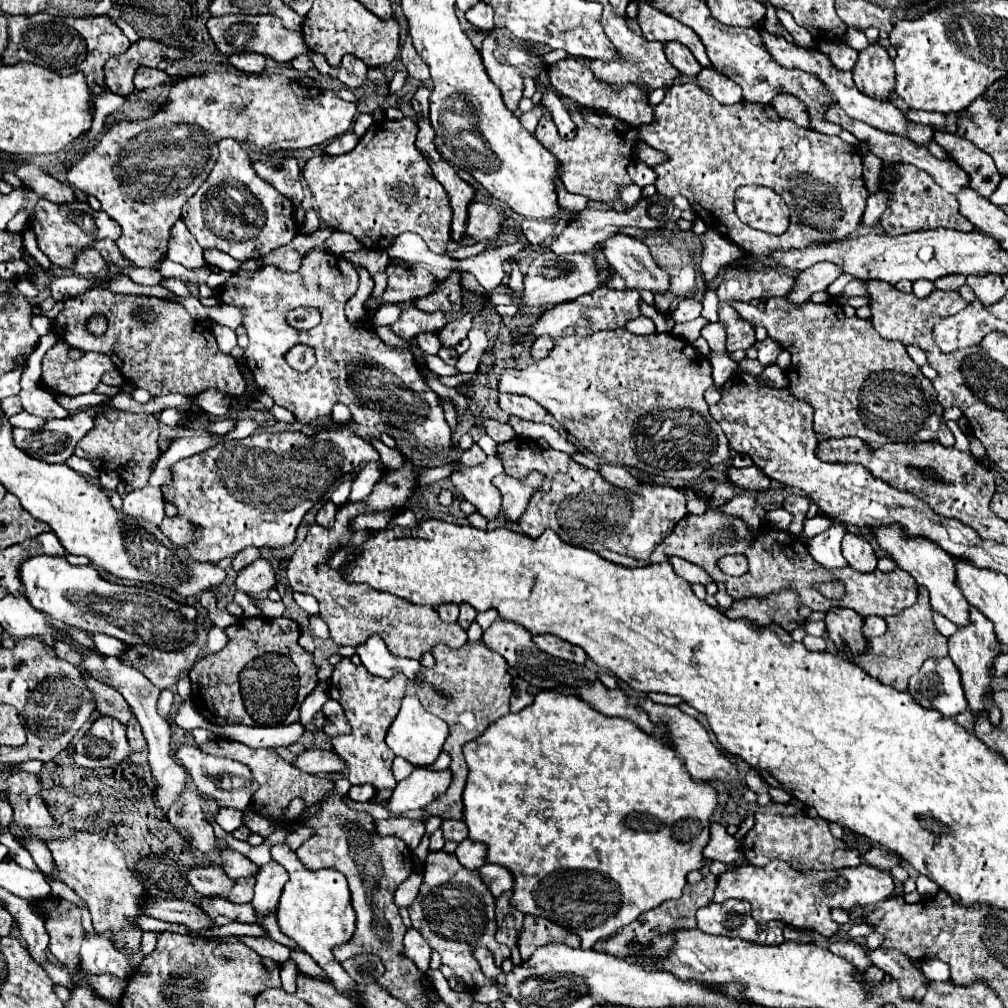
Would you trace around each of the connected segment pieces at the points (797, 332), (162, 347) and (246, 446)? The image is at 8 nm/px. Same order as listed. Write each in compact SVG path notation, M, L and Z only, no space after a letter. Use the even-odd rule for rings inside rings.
M769 298L767 310L759 312L759 308L751 304L733 302L743 320L747 320L753 328L763 326L783 350L791 352L791 366L785 370L789 380L789 392L803 402L809 402L815 410L815 432L825 438L847 438L857 436L867 442L871 448L881 448L891 442L927 442L935 440L943 446L953 446L955 438L947 424L943 422L943 408L935 400L935 388L929 378L923 376L921 368L911 360L907 348L897 340L881 338L871 320L863 320L859 316L845 316L843 306L837 302L813 304L807 300L801 306L787 304L783 298Z
M89 290L81 296L69 298L53 322L57 336L67 340L79 350L95 350L109 356L121 376L135 388L147 390L151 396L197 396L209 388L215 388L229 396L241 396L245 392L245 380L237 368L233 356L223 354L211 328L191 318L189 312L175 304L153 296L111 294L109 290ZM91 314L103 314L109 322L107 332L101 338L89 334L87 342L87 318Z
M349 426L333 432L317 432L313 436L281 432L253 434L245 440L225 440L223 446L215 444L211 450L179 460L173 466L173 484L163 488L163 498L173 502L179 511L175 518L161 522L161 532L173 546L187 546L191 560L201 562L233 558L247 546L289 546L295 540L299 522L313 504L343 474L371 460L381 460L379 452L355 436ZM247 504L269 504L269 510L257 510Z

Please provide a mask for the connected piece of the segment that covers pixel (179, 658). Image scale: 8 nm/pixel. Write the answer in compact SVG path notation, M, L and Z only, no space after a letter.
M203 642L191 644L179 652L163 652L149 646L129 646L119 660L131 668L143 672L161 690L179 690L183 698L191 694L189 690L189 670L201 656Z

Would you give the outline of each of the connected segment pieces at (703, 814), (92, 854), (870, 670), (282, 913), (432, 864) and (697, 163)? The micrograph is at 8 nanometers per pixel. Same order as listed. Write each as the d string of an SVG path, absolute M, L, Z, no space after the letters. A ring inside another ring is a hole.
M541 690L535 696L533 704L529 704L517 714L507 714L499 718L479 738L467 742L463 746L463 756L469 766L469 778L463 790L463 814L465 824L469 828L469 838L473 842L481 842L487 846L487 862L499 864L515 876L511 904L517 910L521 910L523 914L543 916L563 928L569 928L581 938L583 948L591 948L601 938L615 934L623 926L637 920L639 914L663 904L665 900L679 898L687 884L687 874L691 870L701 870L705 866L701 850L709 842L709 818L717 806L717 792L709 784L691 780L691 776L683 770L683 760L659 738L641 732L635 724L623 718L603 716L571 694Z
M79 832L71 838L53 838L51 842L47 842L47 848L53 852L57 864L57 878L61 878L87 902L93 914L93 928L97 932L113 930L115 948L127 954L137 954L141 932L127 928L131 926L131 920L141 914L139 904L145 896L145 888L125 866L123 852L113 842L91 832Z
M919 588L917 602L899 614L899 618L885 618L887 632L879 638L867 640L867 650L861 654L845 652L845 658L859 668L863 668L871 678L879 680L881 684L893 686L895 690L907 690L909 678L921 668L927 658L947 656L947 638L933 628L931 620L931 604L927 600L927 588Z
M275 844L271 848L271 856L289 872L289 882L285 884L277 906L277 922L281 932L293 938L319 966L323 966L339 992L351 994L357 984L351 980L351 976L347 976L331 952L333 946L347 942L355 932L355 912L345 876L337 870L307 870L287 844Z
M443 850L429 852L423 866L423 884L417 900L409 906L409 916L413 920L413 928L423 934L431 948L441 954L441 964L449 966L469 990L477 990L487 984L495 984L489 976L483 976L479 964L475 964L473 948L483 946L491 950L495 964L503 964L511 952L507 946L495 942L495 898L489 888L479 878L477 870L467 870L459 864L455 854L447 854Z
M695 82L675 84L667 90L665 100L655 106L655 124L643 124L643 128L637 128L637 132L643 142L667 154L667 160L663 164L653 166L653 172L657 174L657 192L667 198L673 198L677 194L685 196L695 214L711 230L719 232L723 238L735 242L739 248L759 258L765 258L769 256L769 252L779 248L805 248L813 242L843 240L859 228L869 198L869 190L865 188L863 180L861 150L843 142L839 136L835 138L815 130L799 128L793 120L777 116L777 112L769 104L737 102L731 106L723 106L711 94L701 90ZM745 184L771 186L781 198L785 198L787 206L791 208L791 222L785 234L767 234L763 230L749 228L737 218L733 208L733 196L735 190Z

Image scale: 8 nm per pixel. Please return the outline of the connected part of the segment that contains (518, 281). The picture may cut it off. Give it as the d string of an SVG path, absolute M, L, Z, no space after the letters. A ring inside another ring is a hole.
M509 259L508 263L512 266L512 273L509 279L509 287L515 292L516 294L521 294L523 291L523 275L519 271L519 265L517 261L513 259Z

